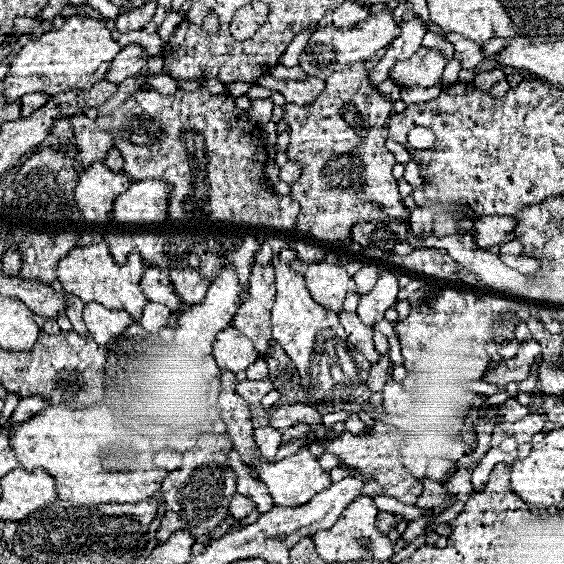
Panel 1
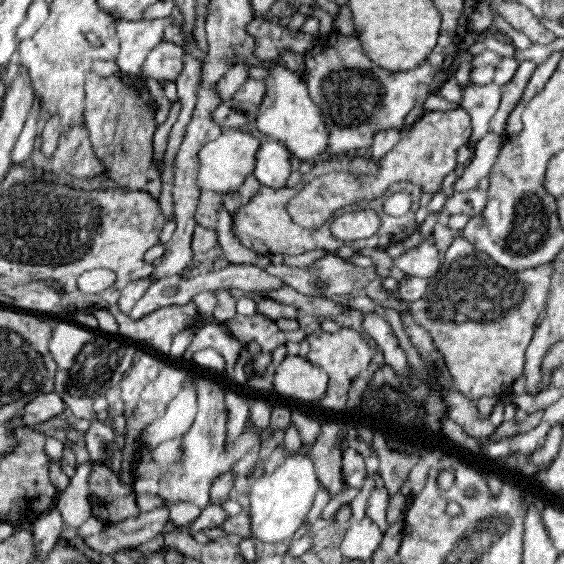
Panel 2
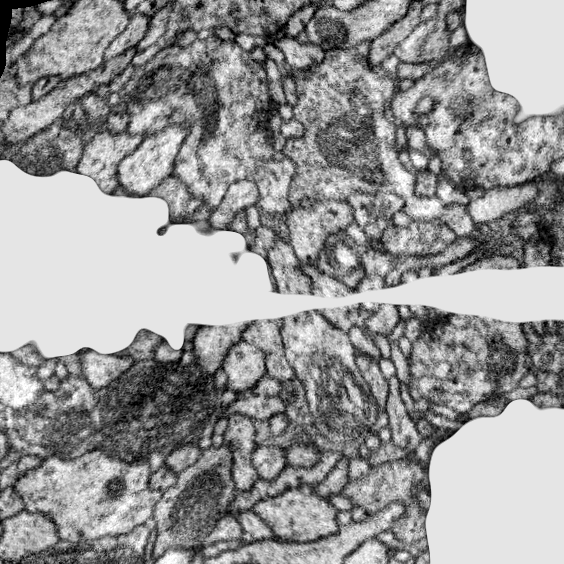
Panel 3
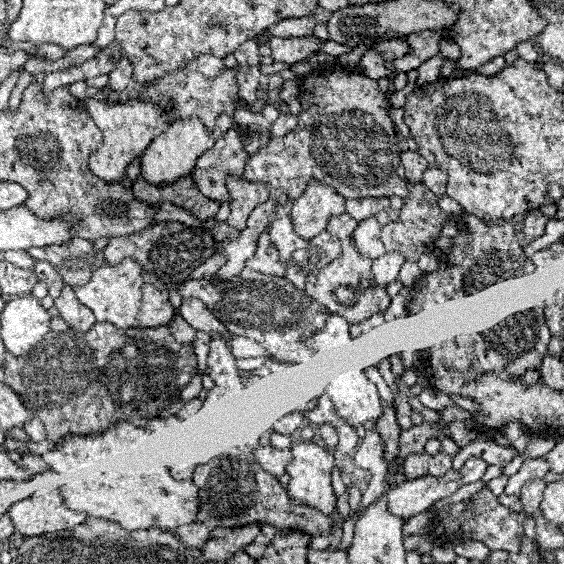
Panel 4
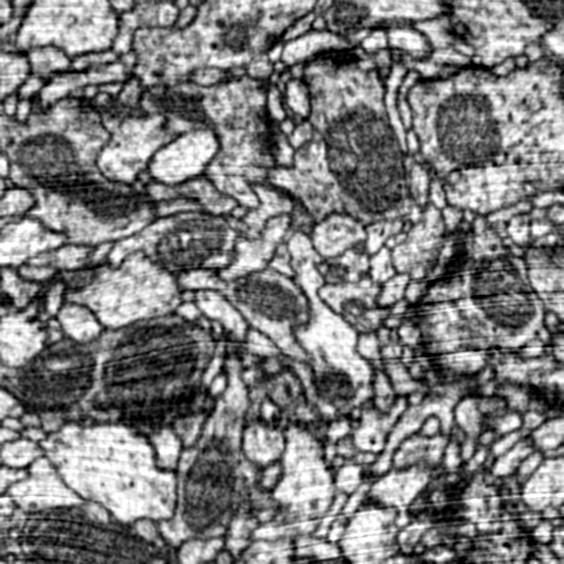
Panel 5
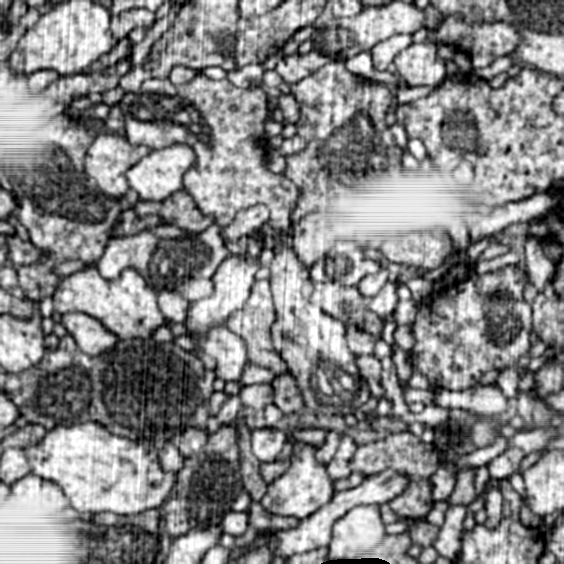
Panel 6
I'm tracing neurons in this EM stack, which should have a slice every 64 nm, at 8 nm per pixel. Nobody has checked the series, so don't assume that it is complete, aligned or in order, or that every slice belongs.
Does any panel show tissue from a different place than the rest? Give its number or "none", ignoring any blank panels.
2

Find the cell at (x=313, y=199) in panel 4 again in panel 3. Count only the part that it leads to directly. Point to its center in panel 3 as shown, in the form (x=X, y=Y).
(x=307, y=227)

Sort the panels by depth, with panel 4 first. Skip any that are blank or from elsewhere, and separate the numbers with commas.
4, 5, 6, 3, 1

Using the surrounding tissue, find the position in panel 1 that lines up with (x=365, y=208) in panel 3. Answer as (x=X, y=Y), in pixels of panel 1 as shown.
(x=366, y=239)

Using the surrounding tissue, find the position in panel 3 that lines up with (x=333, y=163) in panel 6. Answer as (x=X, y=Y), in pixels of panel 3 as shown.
(x=329, y=148)

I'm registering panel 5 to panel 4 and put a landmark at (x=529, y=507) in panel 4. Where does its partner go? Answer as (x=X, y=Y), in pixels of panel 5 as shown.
(x=517, y=489)

